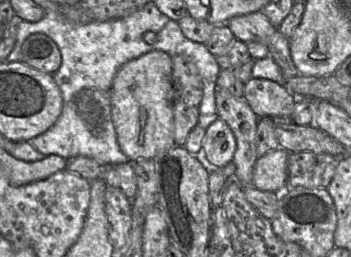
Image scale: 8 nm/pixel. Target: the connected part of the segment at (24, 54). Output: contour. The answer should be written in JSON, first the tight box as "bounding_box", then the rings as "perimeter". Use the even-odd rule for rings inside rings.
{"bounding_box":[19,33,62,75],"perimeter":[[[34,33],[24,41],[19,62],[53,75],[60,68],[62,57],[57,44],[49,36]]]}

